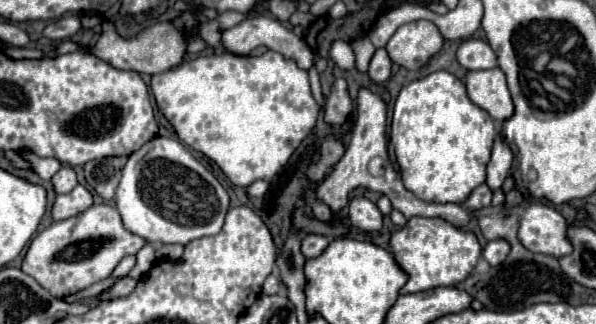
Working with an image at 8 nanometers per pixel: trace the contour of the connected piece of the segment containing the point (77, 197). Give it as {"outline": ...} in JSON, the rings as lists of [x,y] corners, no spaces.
{"outline":[[[78,184],[72,192],[56,196],[56,202],[52,206],[52,220],[56,222],[56,220],[72,218],[72,216],[84,212],[88,206],[92,206],[92,196],[84,186]]]}

